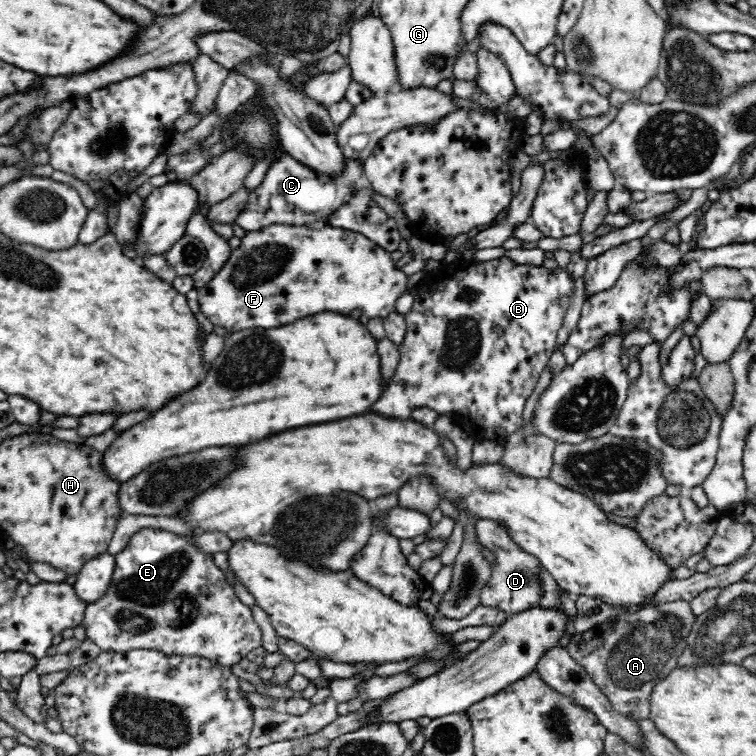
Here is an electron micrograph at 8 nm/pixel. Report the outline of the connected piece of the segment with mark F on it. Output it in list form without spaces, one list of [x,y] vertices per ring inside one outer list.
[[[270,224],[262,230],[246,232],[226,264],[206,286],[197,289],[197,294],[199,308],[208,321],[234,333],[248,328],[280,328],[316,312],[350,315],[352,310],[362,310],[369,319],[384,320],[395,310],[394,304],[407,290],[406,284],[408,275],[396,267],[391,253],[360,232],[331,225],[314,228]]]

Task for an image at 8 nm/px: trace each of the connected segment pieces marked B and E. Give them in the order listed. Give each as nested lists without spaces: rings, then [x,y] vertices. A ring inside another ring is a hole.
[[[506,256],[479,264],[460,261],[459,265],[458,272],[454,272],[454,276],[440,276],[436,273],[429,273],[421,279],[420,288],[415,294],[413,305],[410,311],[403,316],[406,319],[407,332],[398,347],[400,360],[396,366],[394,378],[384,387],[378,400],[373,404],[372,411],[380,413],[380,415],[402,419],[407,419],[415,408],[423,406],[434,409],[440,415],[451,412],[457,421],[477,438],[499,442],[506,436],[510,436],[512,432],[516,432],[524,422],[522,412],[524,412],[526,400],[534,392],[534,388],[536,388],[536,384],[538,384],[538,380],[540,380],[540,376],[542,376],[542,372],[544,372],[544,368],[546,368],[548,360],[555,350],[558,331],[563,324],[566,310],[570,308],[570,296],[574,294],[575,280],[566,272],[566,268],[559,267],[556,270],[548,270],[548,268],[542,266],[517,264]]]
[[[141,528],[136,534],[132,535],[128,544],[118,554],[115,554],[116,568],[112,576],[112,582],[106,591],[106,594],[88,603],[85,608],[85,615],[82,625],[86,630],[87,638],[92,640],[96,646],[100,647],[103,651],[124,652],[133,648],[146,648],[156,649],[158,652],[166,653],[168,656],[172,655],[190,655],[207,658],[213,661],[218,661],[221,666],[228,666],[232,668],[258,646],[262,644],[262,633],[260,627],[252,618],[252,611],[250,606],[244,605],[238,596],[234,593],[234,587],[226,581],[225,573],[215,563],[212,554],[204,553],[193,544],[195,535],[178,536],[173,532],[167,530],[158,530],[155,528]]]

